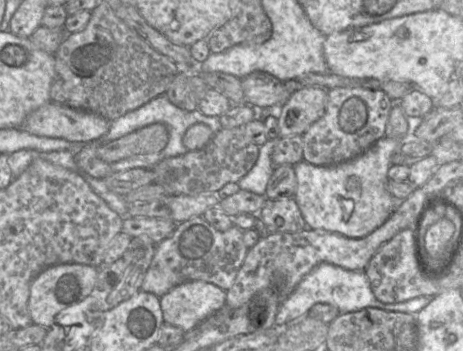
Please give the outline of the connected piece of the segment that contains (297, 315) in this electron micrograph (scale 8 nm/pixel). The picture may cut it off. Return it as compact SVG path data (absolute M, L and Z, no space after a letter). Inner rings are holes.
M323 262L316 266L298 284L293 293L279 305L275 325L287 326L308 314L310 308L317 303L327 303L336 307L340 313L359 311L364 308L379 308L387 311L417 314L427 306L434 296L419 296L399 303L384 303L378 300L365 271L347 270L342 267Z

